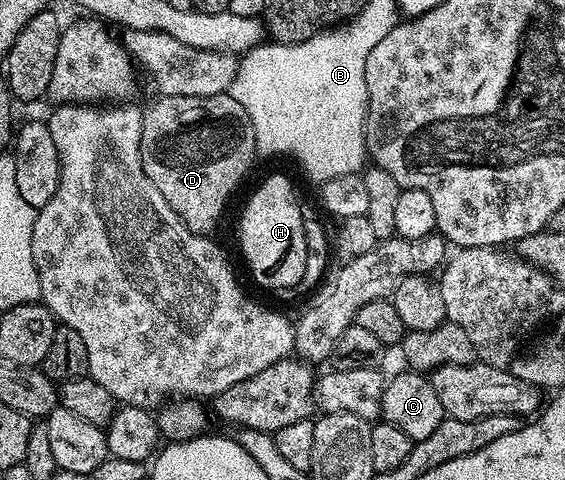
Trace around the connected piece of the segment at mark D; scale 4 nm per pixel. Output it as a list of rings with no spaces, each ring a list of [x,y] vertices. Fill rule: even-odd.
[[[228,93],[207,97],[183,97],[162,95],[144,108],[141,116],[141,160],[147,177],[167,197],[167,205],[196,235],[209,235],[217,227],[233,190],[249,171],[253,158],[258,158],[255,129],[247,117],[247,109],[239,105]]]

